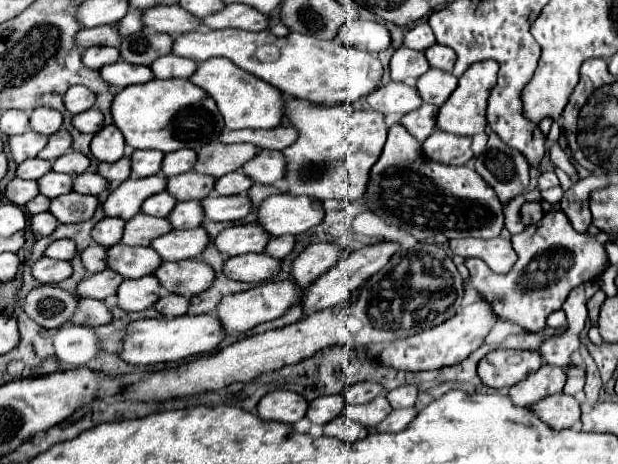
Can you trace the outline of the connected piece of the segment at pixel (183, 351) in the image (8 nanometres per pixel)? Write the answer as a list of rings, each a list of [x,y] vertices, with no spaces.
[[[213,313],[203,315],[181,315],[173,319],[139,319],[135,323],[129,323],[127,337],[123,341],[121,359],[135,365],[149,365],[149,363],[171,363],[179,359],[187,359],[201,353],[211,353],[219,347],[219,343],[225,339],[225,329]]]

